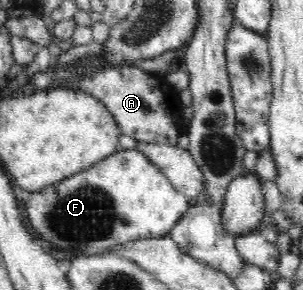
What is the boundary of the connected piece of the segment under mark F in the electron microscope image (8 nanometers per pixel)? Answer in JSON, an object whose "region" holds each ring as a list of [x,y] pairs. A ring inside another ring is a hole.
{"region":[[[123,149],[78,174],[44,187],[43,191],[27,194],[25,213],[29,219],[29,227],[39,237],[41,225],[45,221],[49,225],[45,229],[61,237],[55,241],[55,245],[67,249],[71,255],[103,255],[114,251],[115,247],[122,246],[123,243],[133,243],[137,239],[161,238],[173,229],[190,206],[190,199],[178,192],[142,153],[138,153],[136,149]]]}

